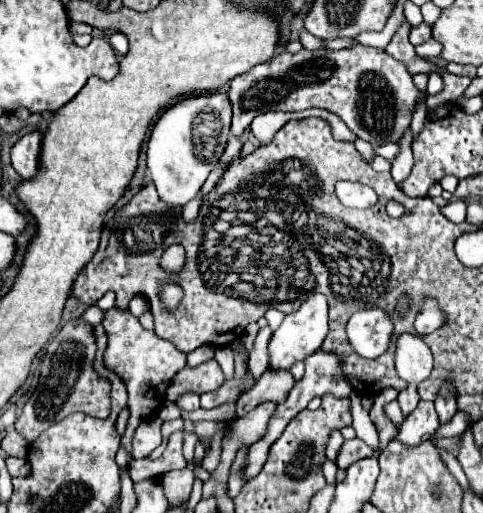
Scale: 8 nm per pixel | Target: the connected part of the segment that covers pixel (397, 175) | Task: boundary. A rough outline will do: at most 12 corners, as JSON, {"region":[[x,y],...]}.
{"region":[[411,131],[403,137],[399,157],[391,161],[397,185],[413,169]]}

